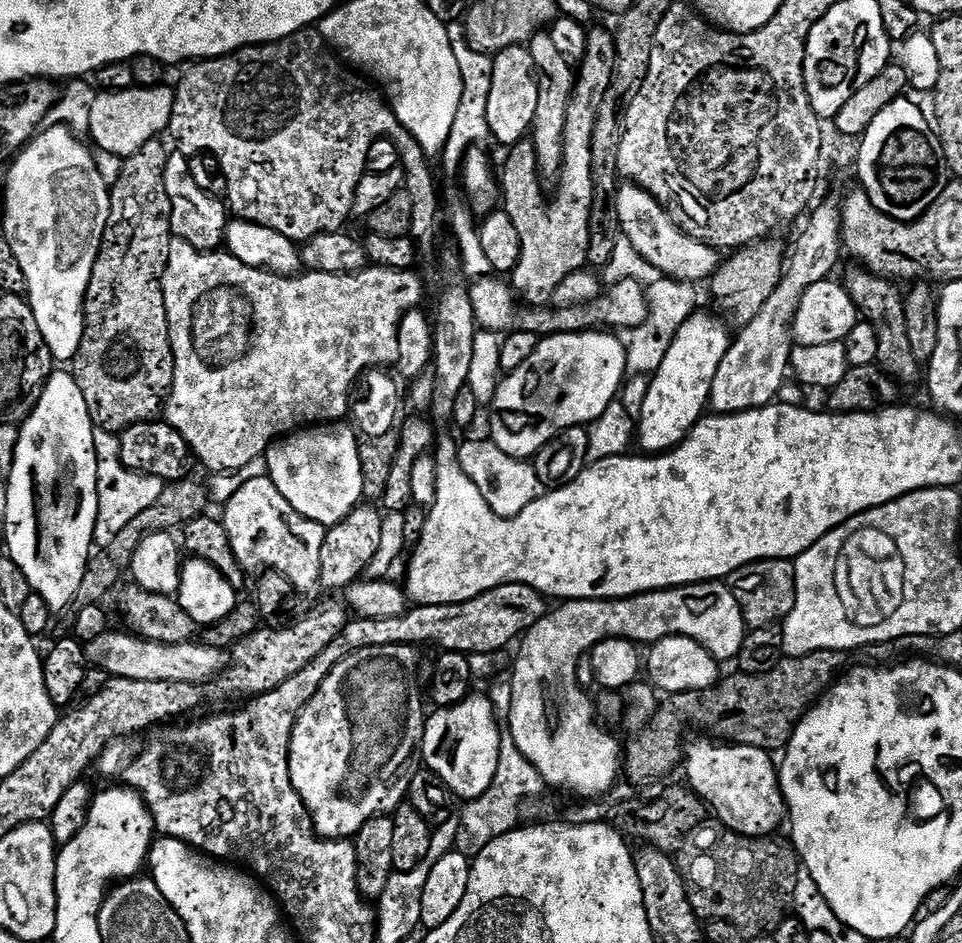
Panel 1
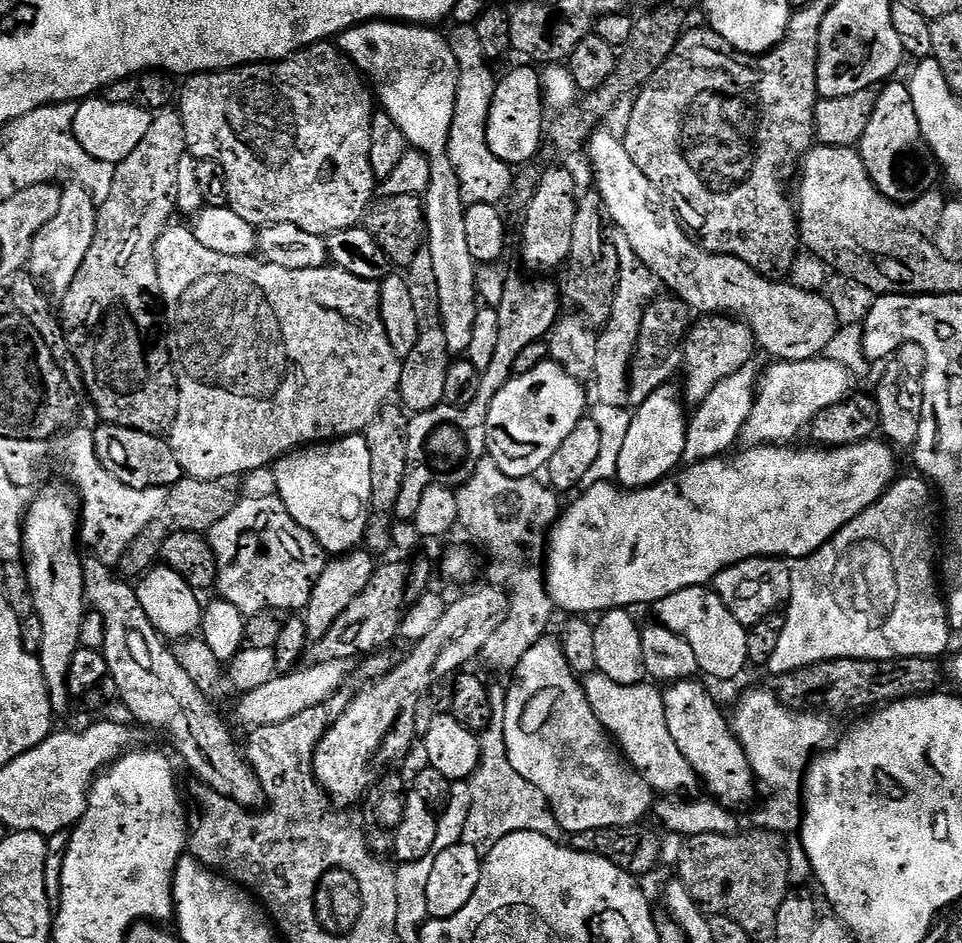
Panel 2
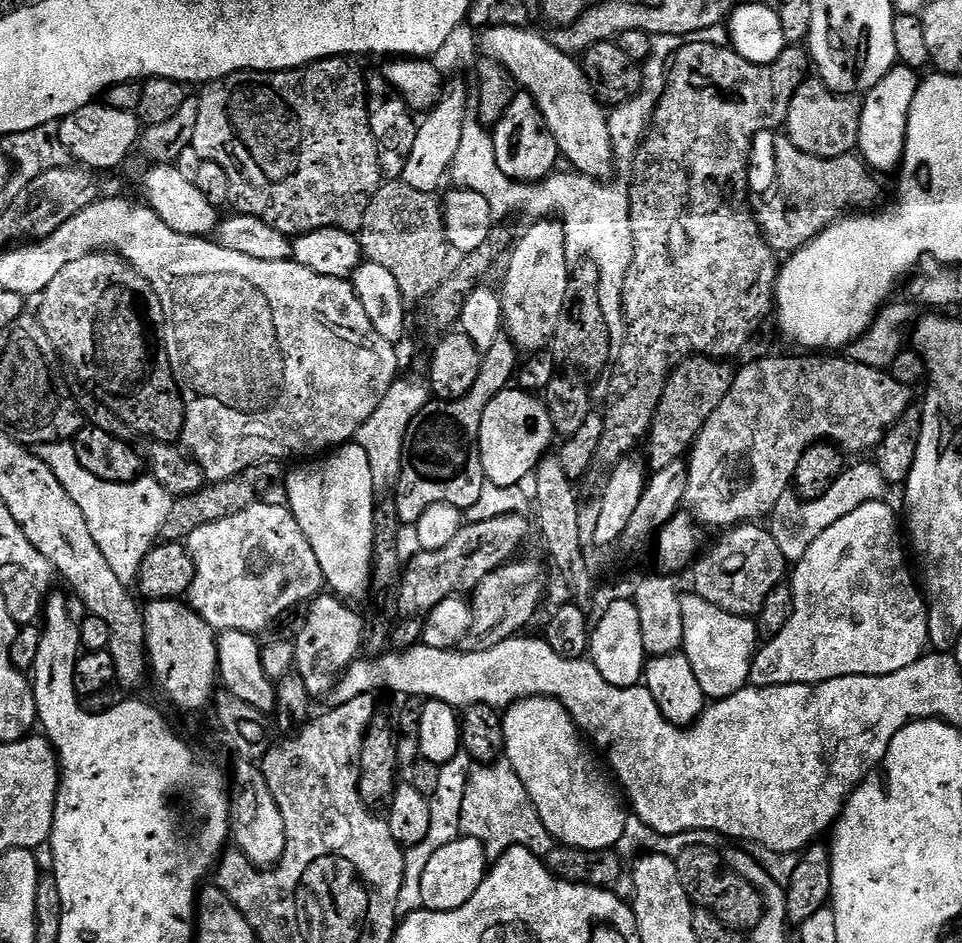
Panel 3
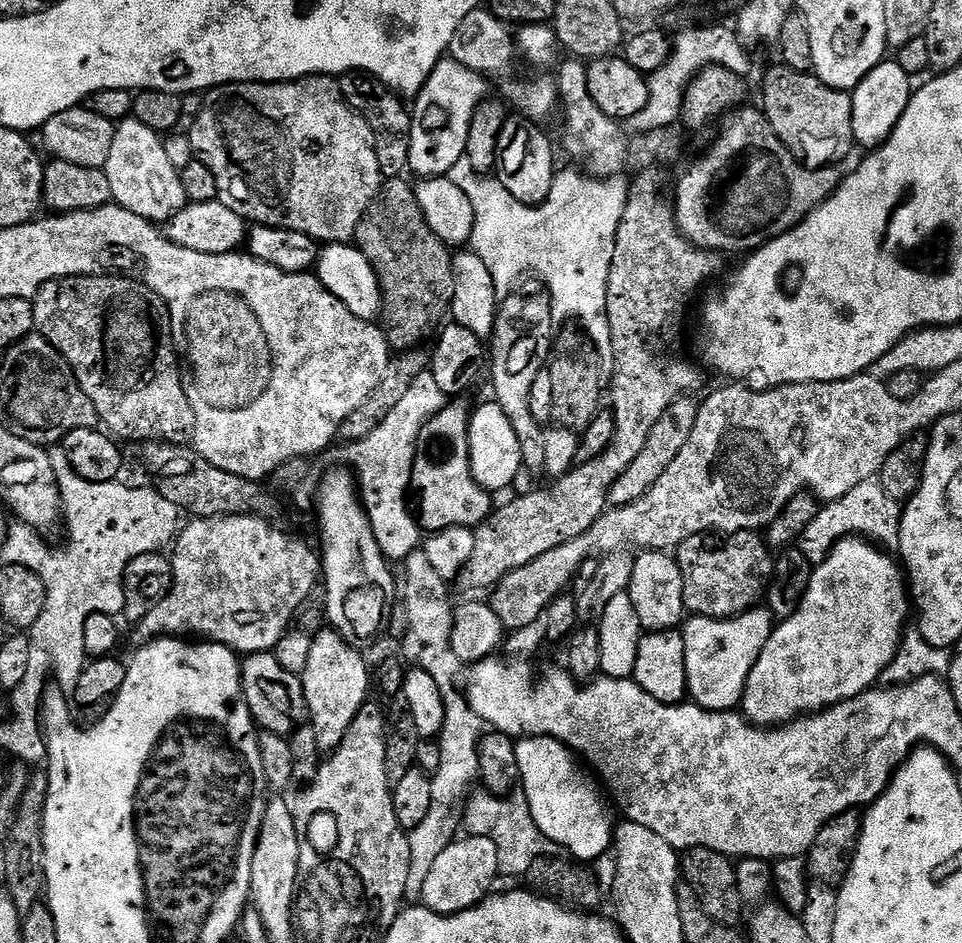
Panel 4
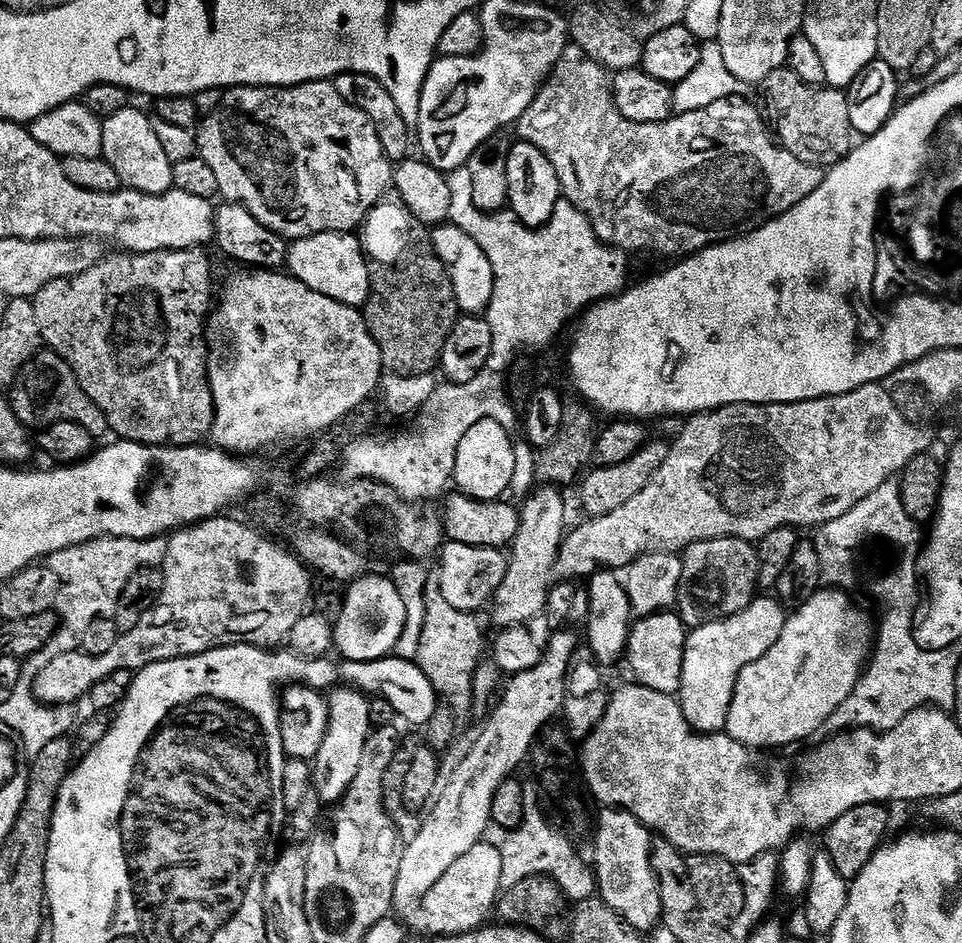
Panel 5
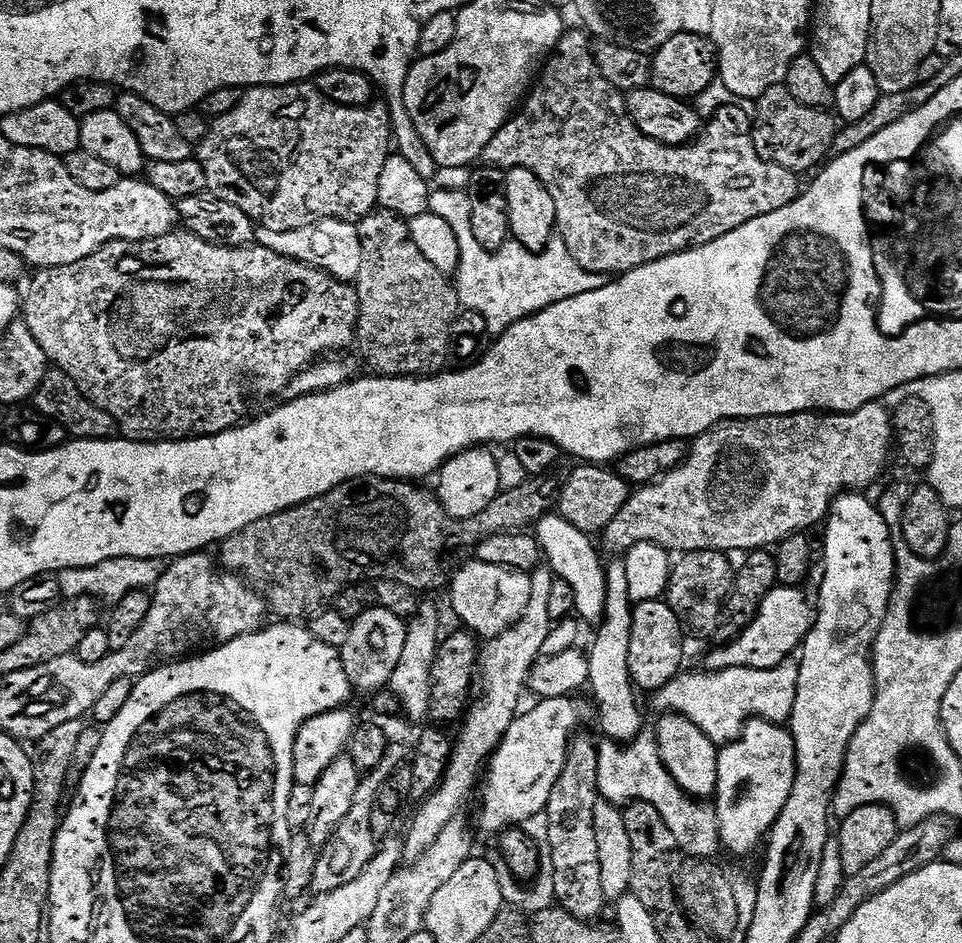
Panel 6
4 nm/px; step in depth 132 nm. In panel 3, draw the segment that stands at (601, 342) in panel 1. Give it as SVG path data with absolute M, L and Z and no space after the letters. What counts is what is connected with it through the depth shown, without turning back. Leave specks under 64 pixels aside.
M509 386L504 389L498 398L494 398L486 406L482 414L482 426L480 427L480 457L482 458L482 470L485 481L494 486L503 488L514 488L523 485L523 480L533 475L536 464L543 460L548 448L552 444L554 429L552 419L548 413L548 405L539 395L531 392L522 392L519 387Z

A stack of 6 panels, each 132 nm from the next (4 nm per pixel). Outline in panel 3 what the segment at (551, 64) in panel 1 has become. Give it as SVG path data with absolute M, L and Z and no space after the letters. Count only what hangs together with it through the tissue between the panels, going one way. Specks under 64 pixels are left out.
M537 219L528 226L524 237L512 248L512 257L504 272L504 285L498 288L504 311L503 331L520 354L542 352L553 343L570 275L566 236L559 219Z

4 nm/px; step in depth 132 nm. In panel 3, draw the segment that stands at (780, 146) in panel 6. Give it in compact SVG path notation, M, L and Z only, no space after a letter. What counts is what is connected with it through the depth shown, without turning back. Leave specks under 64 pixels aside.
M806 78L790 98L790 110L784 119L783 131L790 142L811 156L838 158L847 156L860 143L863 99L859 95L842 96L831 92L819 78Z

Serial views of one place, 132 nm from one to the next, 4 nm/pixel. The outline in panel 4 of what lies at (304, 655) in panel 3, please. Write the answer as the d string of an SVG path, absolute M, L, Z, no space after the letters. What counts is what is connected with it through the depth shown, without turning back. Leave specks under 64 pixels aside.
M328 626L312 636L310 659L306 662L306 670L302 674L304 693L308 703L308 720L314 726L314 734L318 734L318 746L321 753L324 754L331 754L340 747L340 743L343 742L344 735L350 730L355 716L370 700L370 694L368 694L368 680L370 684L368 664L364 661L363 654L358 649L351 648L339 635L343 636L335 627Z

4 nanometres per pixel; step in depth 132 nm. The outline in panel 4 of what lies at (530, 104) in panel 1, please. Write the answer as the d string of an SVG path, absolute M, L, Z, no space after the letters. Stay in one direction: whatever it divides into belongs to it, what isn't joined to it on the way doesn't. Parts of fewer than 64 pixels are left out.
M512 114L500 139L498 179L514 198L526 205L538 205L547 198L558 171L556 156L552 153L552 140L540 128L543 127L537 121L523 114Z

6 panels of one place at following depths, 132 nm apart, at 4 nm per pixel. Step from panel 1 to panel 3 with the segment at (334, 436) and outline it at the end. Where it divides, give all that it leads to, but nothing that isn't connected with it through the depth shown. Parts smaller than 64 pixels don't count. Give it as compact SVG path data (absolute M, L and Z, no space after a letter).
M349 442L329 451L326 458L301 464L304 465L293 472L291 469L286 476L287 507L292 509L322 566L325 585L345 602L367 601L372 586L374 518L378 507L378 489L367 450L357 442Z

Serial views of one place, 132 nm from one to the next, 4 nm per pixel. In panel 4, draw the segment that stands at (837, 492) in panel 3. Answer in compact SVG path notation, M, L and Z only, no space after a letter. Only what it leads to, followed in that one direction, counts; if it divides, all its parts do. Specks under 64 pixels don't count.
M879 479L858 482L850 494L842 494L842 498L827 501L821 507L818 518L814 518L814 522L802 530L798 546L813 566L824 561L832 547L846 536L863 536L885 550L899 549L901 511L901 501L890 498L890 494L882 490Z

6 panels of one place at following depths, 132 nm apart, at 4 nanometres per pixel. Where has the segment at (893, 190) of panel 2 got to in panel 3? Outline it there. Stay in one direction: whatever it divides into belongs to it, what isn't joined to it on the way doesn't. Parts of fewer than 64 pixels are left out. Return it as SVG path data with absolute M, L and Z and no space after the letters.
M897 63L896 67L891 68L863 97L858 152L873 173L895 173L904 161L908 115L910 106L914 102L914 94L920 89L920 81L921 77L917 69L907 68L905 64Z

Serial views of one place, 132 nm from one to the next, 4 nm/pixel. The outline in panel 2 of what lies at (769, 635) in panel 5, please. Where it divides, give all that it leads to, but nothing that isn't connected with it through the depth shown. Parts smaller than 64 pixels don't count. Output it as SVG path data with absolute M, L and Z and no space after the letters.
M701 586L678 590L666 598L662 598L654 606L659 623L680 636L694 650L694 658L698 662L703 675L713 676L716 680L732 680L743 668L749 667L746 638L748 629L744 628L730 610L718 598L711 587Z

